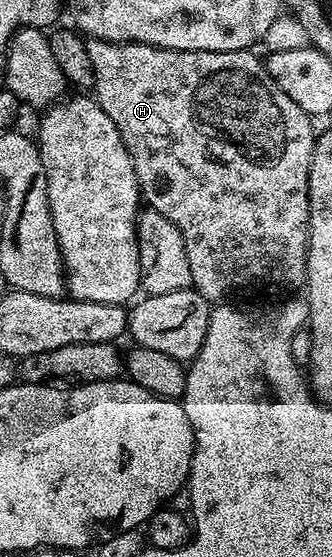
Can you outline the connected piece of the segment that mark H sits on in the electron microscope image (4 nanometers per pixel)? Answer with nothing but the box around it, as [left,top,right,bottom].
[86,39,316,303]

